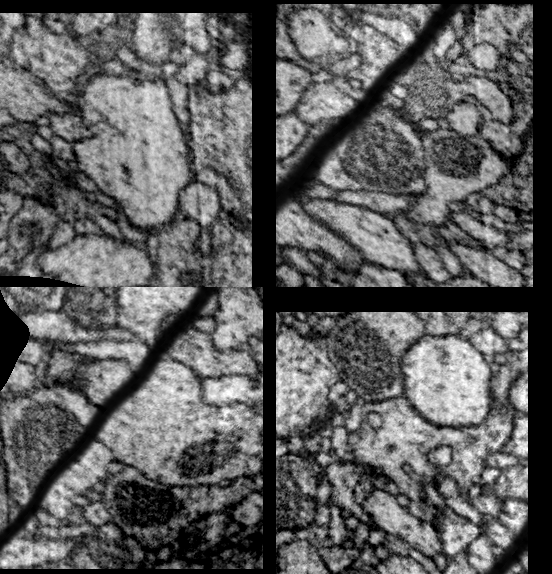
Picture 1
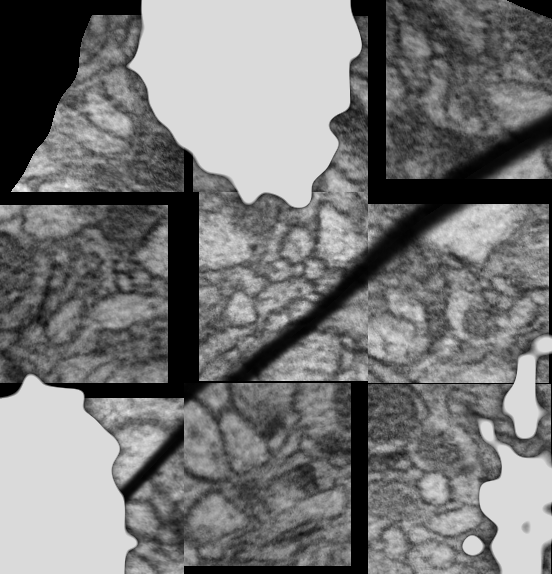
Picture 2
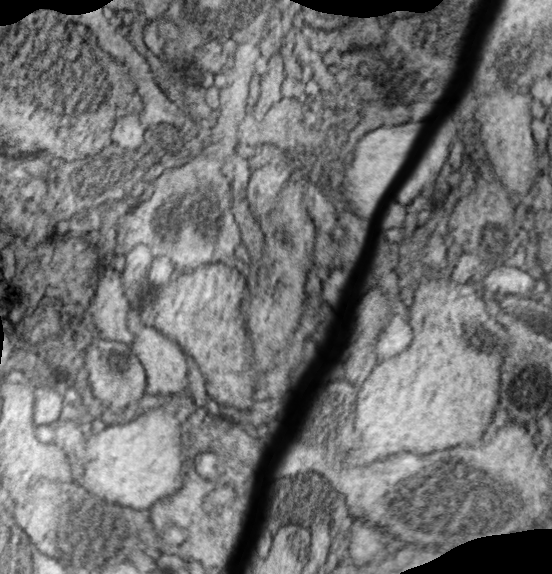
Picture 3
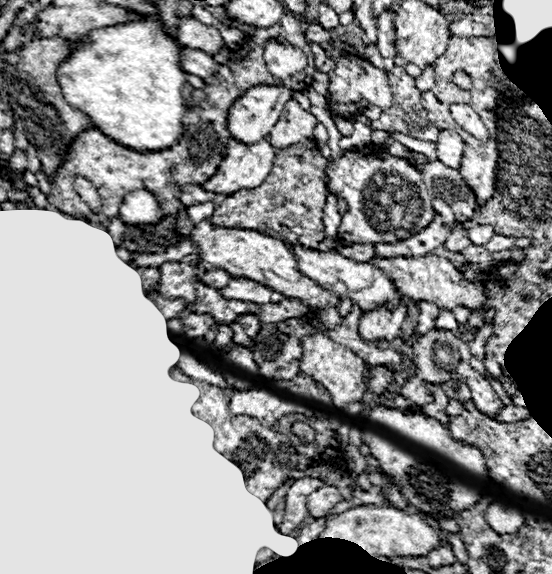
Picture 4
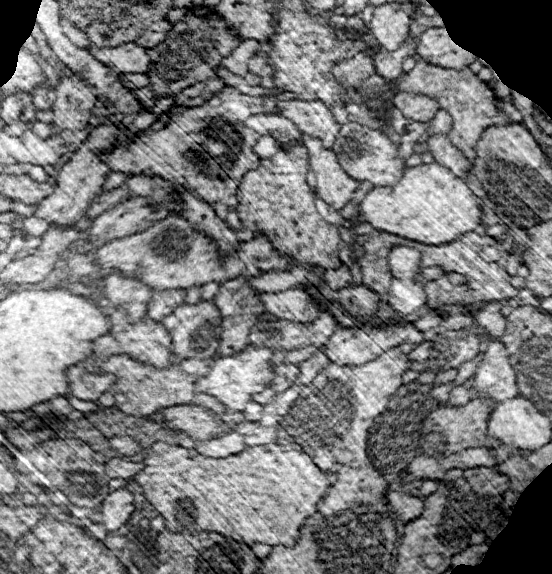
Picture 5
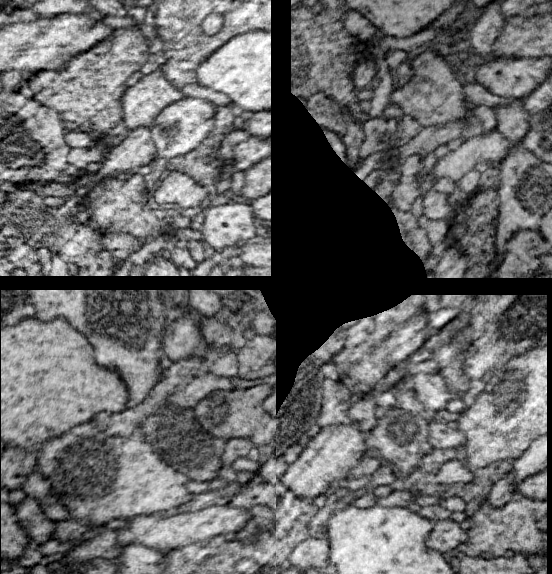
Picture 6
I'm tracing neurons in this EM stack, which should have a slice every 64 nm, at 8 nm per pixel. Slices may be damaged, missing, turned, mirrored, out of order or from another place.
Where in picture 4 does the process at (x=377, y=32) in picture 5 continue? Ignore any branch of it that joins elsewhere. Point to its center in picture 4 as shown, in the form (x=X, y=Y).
(x=261, y=9)

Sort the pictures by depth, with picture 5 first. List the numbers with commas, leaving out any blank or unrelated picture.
5, 3, 6, 1, 2, 4

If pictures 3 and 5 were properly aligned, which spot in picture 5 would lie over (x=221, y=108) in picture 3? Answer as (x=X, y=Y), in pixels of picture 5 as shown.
(x=69, y=142)

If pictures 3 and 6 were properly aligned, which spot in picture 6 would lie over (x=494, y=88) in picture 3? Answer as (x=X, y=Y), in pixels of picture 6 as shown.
(x=291, y=504)

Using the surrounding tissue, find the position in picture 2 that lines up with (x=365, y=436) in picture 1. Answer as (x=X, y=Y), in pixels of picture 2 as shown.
(x=66, y=378)

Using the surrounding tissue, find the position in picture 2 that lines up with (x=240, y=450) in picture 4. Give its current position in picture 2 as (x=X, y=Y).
(x=347, y=138)

